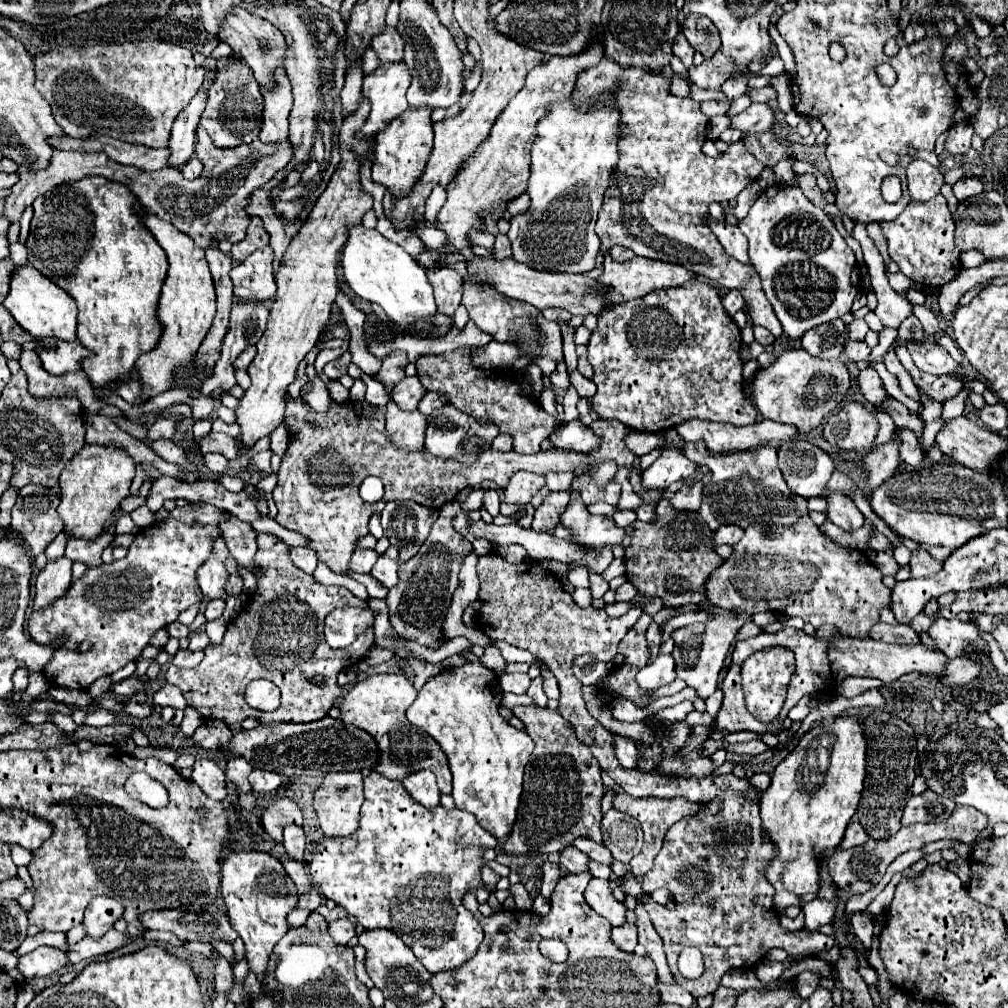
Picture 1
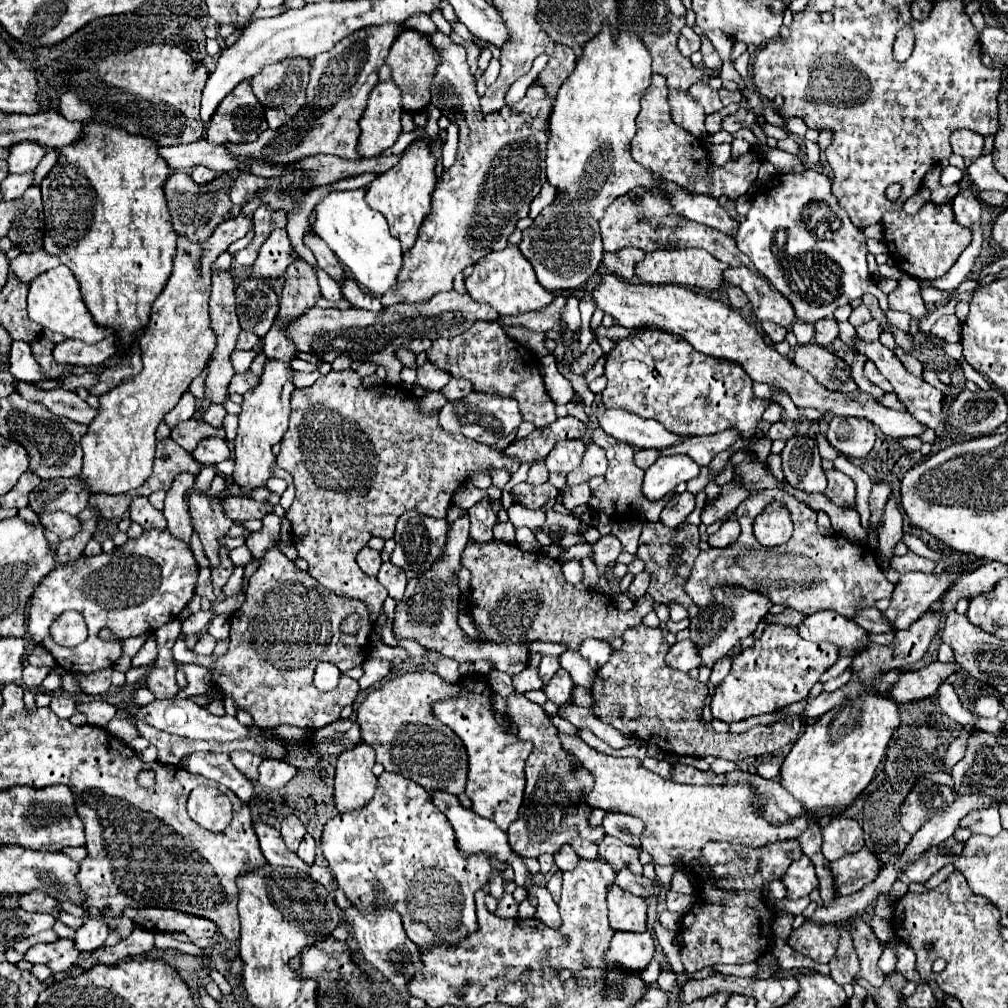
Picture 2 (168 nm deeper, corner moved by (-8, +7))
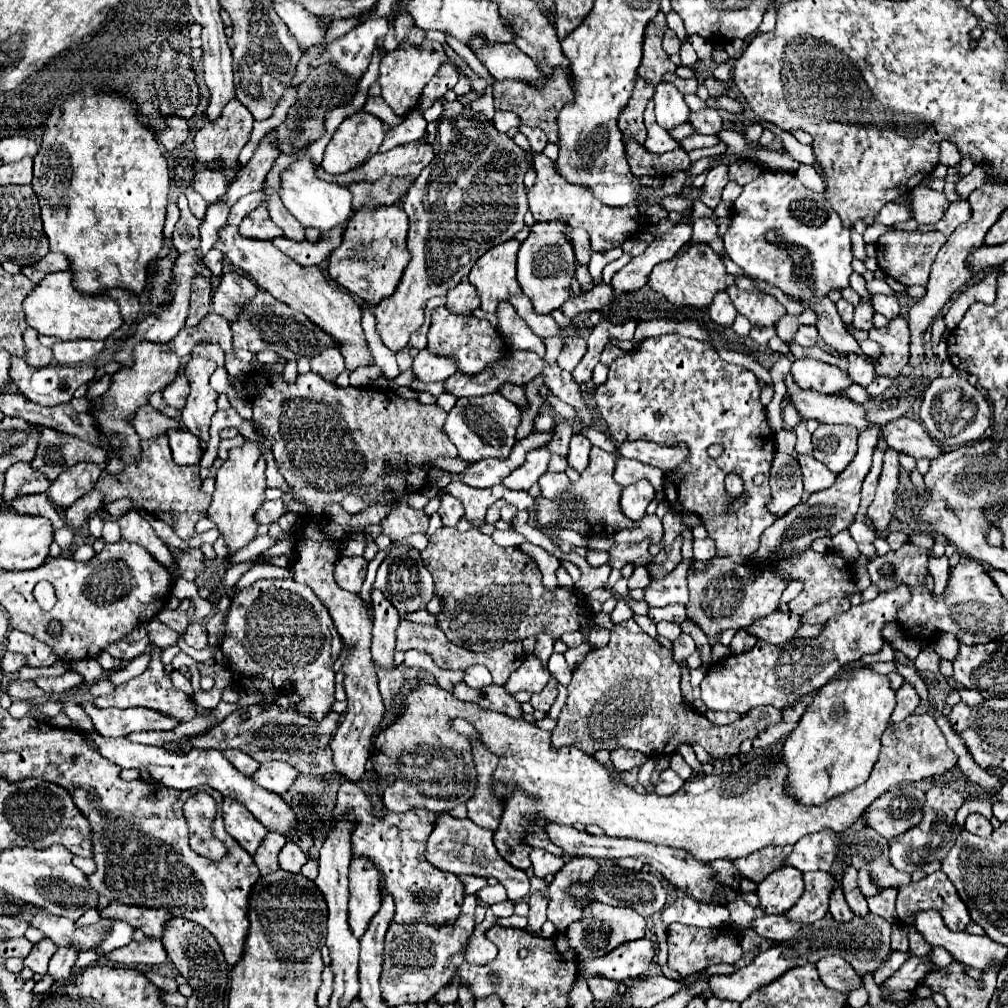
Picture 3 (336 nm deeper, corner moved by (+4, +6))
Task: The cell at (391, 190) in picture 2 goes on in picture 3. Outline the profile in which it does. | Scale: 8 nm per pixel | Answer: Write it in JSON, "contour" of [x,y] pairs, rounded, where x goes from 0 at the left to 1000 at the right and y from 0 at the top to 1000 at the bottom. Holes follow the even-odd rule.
{"contour":[[[387,203],[387,207],[351,211],[351,215],[345,219],[339,243],[325,255],[325,271],[329,279],[367,303],[375,303],[375,299],[385,297],[393,289],[407,259],[407,251],[403,247],[403,231],[405,215],[397,203]],[[355,243],[359,243],[357,249],[353,249]]]}

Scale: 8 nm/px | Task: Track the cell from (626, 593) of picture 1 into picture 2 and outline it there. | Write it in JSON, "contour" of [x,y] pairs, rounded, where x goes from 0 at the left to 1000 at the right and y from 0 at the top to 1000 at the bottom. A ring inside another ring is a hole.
{"contour":[[[635,567],[633,571],[629,571],[627,579],[623,581],[623,587],[629,591],[629,593],[635,593],[641,589],[641,583],[643,583],[643,569],[641,567]]]}

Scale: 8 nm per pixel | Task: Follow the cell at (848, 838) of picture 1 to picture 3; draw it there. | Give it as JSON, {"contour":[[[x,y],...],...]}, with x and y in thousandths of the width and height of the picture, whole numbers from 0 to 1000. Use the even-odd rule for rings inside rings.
{"contour":[[[808,826],[806,830],[798,830],[786,842],[786,846],[778,852],[778,858],[792,862],[794,866],[802,864],[821,864],[829,850],[829,826]]]}

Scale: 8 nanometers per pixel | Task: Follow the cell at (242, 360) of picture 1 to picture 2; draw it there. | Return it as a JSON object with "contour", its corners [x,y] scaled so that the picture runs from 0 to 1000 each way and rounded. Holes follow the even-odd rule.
{"contour":[[[238,329],[234,345],[236,347],[254,347],[256,341],[258,341],[258,335],[254,331],[250,331],[250,329]]]}

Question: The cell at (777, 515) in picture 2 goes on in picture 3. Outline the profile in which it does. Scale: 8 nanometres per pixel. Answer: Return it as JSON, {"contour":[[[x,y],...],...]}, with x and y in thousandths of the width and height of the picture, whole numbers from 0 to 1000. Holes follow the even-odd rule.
{"contour":[[[669,330],[655,332],[655,334],[639,336],[635,348],[611,356],[605,362],[601,380],[591,386],[589,398],[603,422],[605,434],[613,439],[617,439],[619,436],[643,436],[655,441],[681,439],[685,445],[681,457],[659,471],[659,495],[663,497],[665,505],[675,511],[687,509],[694,513],[696,521],[702,527],[702,533],[710,537],[710,545],[714,553],[722,553],[722,551],[744,553],[750,547],[756,527],[766,517],[770,517],[758,505],[762,497],[764,481],[760,477],[750,477],[752,473],[762,475],[770,441],[768,441],[768,428],[760,418],[760,404],[754,400],[754,382],[746,368],[716,358],[714,352],[702,340]],[[706,439],[718,441],[718,449],[712,455],[704,455],[700,449]],[[724,469],[736,473],[738,477],[738,487],[734,493],[738,493],[740,497],[730,507],[722,505],[728,493],[724,493],[718,485],[718,475]]]}

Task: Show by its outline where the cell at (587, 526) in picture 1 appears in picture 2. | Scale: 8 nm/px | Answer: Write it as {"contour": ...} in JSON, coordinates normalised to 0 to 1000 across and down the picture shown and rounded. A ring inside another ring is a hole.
{"contour":[[[575,480],[575,482],[569,482],[569,484],[558,484],[560,488],[560,504],[562,506],[569,506],[577,500],[583,500],[585,496],[585,482],[583,480]]]}

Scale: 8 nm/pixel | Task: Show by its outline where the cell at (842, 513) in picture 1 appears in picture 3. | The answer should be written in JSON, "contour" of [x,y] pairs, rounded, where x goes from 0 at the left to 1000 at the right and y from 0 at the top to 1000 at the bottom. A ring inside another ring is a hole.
{"contour":[[[792,451],[790,455],[794,459],[796,473],[798,473],[798,485],[802,489],[821,485],[821,481],[825,481],[825,477],[829,477],[829,471],[817,459],[810,457],[806,451]]]}

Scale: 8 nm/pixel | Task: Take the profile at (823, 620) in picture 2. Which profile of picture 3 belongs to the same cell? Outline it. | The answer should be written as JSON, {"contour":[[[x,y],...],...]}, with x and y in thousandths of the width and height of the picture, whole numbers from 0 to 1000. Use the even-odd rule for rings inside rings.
{"contour":[[[768,606],[768,608],[752,612],[738,626],[748,630],[752,636],[762,636],[766,640],[776,640],[776,638],[788,634],[788,628],[790,628],[792,620],[794,620],[794,616],[792,616],[790,608]]]}

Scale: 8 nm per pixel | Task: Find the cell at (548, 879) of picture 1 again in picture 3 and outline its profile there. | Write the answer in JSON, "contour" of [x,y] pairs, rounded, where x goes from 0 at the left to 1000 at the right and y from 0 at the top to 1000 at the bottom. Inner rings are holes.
{"contour":[[[528,886],[526,892],[524,892],[524,898],[526,898],[526,906],[524,906],[524,918],[522,918],[522,924],[530,930],[536,930],[538,924],[538,916],[542,914],[542,898],[544,894],[536,888],[536,886]]]}

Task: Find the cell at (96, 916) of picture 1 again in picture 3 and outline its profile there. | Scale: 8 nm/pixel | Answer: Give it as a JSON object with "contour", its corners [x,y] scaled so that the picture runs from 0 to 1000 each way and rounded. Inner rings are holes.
{"contour":[[[58,939],[58,943],[54,945],[54,949],[50,951],[48,957],[48,967],[56,973],[56,975],[67,975],[69,967],[71,967],[71,959],[75,955],[75,941],[63,941]]]}

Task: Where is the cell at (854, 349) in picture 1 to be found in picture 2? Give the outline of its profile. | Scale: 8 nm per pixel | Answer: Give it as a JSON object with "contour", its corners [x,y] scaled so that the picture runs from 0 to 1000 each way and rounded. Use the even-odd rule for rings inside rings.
{"contour":[[[863,317],[861,321],[851,323],[849,329],[851,329],[851,335],[853,335],[855,339],[869,339],[869,337],[873,335],[873,323],[871,323],[869,317]]]}

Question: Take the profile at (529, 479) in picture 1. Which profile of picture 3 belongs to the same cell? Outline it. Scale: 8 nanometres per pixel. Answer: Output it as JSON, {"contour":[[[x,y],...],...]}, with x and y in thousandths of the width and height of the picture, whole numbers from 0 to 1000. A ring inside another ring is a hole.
{"contour":[[[536,443],[536,445],[530,445],[528,449],[522,451],[522,457],[510,465],[502,475],[498,477],[498,480],[502,481],[504,485],[520,485],[524,487],[538,469],[542,469],[544,465],[544,459],[546,459],[546,447],[542,443]]]}

